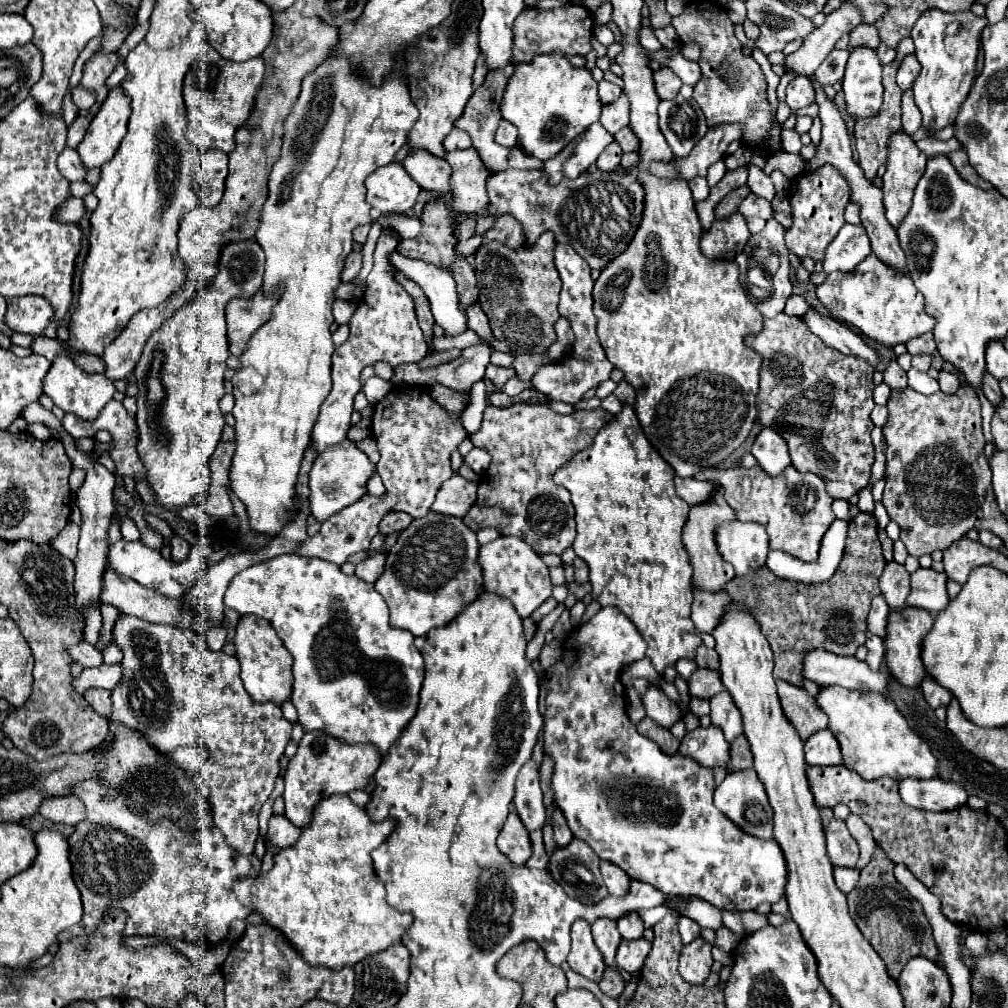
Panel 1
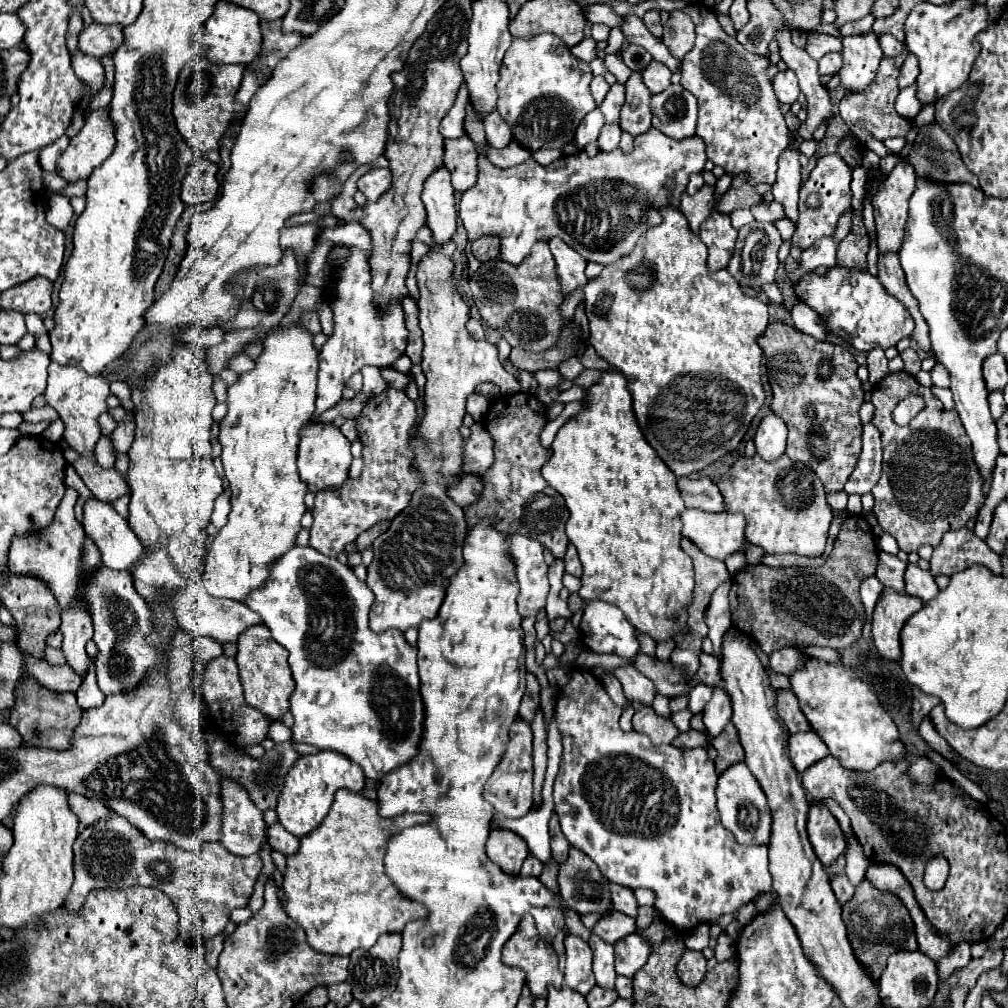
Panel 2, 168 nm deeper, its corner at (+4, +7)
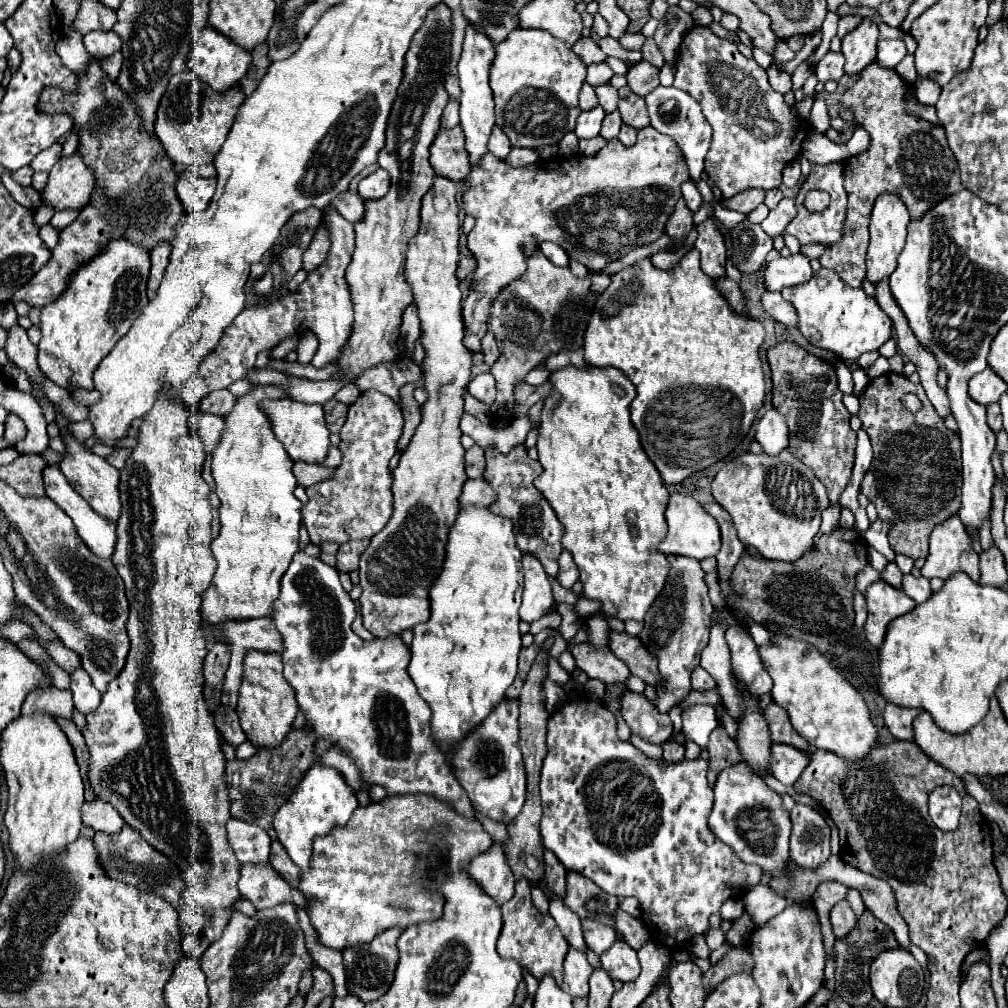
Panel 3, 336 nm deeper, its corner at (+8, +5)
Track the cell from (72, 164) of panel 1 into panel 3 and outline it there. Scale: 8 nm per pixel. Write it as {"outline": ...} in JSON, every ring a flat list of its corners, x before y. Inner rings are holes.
{"outline":[[53,144,51,148,39,152,39,156,31,162,31,168,35,172,49,172,55,166,55,162,59,160,59,156,61,156,61,146]]}

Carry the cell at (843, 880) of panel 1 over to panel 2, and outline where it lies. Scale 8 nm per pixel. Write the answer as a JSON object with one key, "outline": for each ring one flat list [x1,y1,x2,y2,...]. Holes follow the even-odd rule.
{"outline":[[841,872,841,874,835,874,833,878,831,878,831,884,833,884,833,892,835,892,835,896,837,896,837,900,841,902,841,904,845,904,847,900,849,900,849,896,853,896,853,886,851,886,851,882,849,882,849,878,847,878,847,874,845,872]]}

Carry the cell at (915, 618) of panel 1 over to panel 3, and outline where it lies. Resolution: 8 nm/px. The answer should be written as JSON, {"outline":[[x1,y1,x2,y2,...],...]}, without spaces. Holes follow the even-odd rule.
{"outline":[[885,580,873,582,865,590,865,600,869,610,865,622,865,636,875,648,883,644,889,622,915,608,915,602,909,600,909,596,903,594,903,590,895,590]]}

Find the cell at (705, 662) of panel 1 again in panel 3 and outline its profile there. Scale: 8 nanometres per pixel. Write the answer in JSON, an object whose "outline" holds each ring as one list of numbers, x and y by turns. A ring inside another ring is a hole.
{"outline":[[697,666,697,668,693,670,693,674,691,674,691,690,705,692,705,690,709,690,709,688,713,688,713,686,715,686,713,676,711,676,707,670,703,670,701,666]]}

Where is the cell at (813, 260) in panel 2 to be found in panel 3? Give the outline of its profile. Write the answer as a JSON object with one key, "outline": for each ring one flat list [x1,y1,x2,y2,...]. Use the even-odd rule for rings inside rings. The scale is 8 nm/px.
{"outline":[[791,254,787,258,779,256,777,260,769,262,763,270,763,286,765,290,781,290,785,286,797,286,809,280,813,274,809,258,803,254]]}

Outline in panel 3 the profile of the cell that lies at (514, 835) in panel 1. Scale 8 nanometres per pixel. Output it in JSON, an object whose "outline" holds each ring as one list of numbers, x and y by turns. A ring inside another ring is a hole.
{"outline":[[495,842,493,850,473,858,467,874,497,904,511,900,515,894,515,878,513,872,509,872,509,866,505,866,499,842]]}

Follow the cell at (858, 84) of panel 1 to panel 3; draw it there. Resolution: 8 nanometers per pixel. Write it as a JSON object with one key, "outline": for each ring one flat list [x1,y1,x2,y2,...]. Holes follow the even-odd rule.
{"outline":[[863,18,861,24,851,30,843,38,843,56,845,56,845,72,859,74,871,62,875,62,877,54,877,24,873,18]]}

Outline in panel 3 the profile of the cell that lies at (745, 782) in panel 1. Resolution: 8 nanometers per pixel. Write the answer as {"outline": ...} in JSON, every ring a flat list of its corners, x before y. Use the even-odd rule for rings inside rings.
{"outline":[[745,760,729,766,715,782,715,804,709,816,709,828,725,844,729,844,745,864,755,864,763,874,775,876,789,862,791,820,781,796,771,790]]}

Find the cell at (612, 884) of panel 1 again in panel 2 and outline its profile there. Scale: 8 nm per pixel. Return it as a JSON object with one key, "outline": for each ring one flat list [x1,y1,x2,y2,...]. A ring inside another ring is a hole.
{"outline":[[609,882,609,892,611,892,611,900,613,900,615,910,629,914,629,916,637,916,637,902,635,902,633,890]]}

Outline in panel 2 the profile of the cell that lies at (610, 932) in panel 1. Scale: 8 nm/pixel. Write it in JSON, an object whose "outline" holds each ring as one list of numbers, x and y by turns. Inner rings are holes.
{"outline":[[591,934,589,938,589,946,593,950,593,972,595,972,595,980,599,986,605,988,615,988,615,950,609,942,605,942,603,938,599,938,597,934]]}

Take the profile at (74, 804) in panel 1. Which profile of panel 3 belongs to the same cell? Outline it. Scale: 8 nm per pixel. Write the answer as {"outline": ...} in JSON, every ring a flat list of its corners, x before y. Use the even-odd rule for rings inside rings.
{"outline":[[93,800,83,804,83,824,91,826,95,832,105,832,105,834,119,834,125,822,113,810,107,802,103,800]]}

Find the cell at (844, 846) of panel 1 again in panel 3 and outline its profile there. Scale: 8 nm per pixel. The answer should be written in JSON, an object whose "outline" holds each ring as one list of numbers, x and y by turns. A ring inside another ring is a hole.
{"outline":[[795,804,791,810,791,860,801,868,817,868,831,856,829,826,811,806]]}

